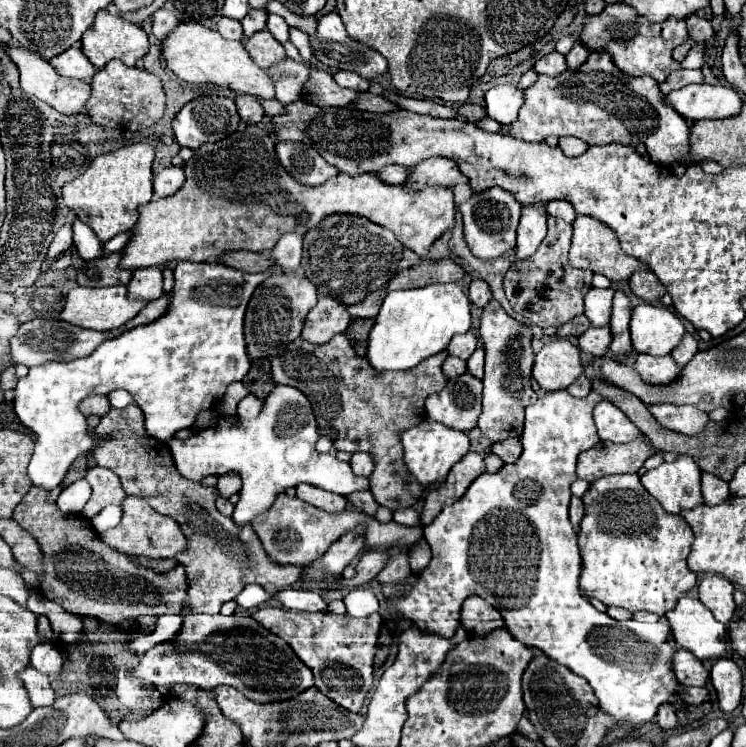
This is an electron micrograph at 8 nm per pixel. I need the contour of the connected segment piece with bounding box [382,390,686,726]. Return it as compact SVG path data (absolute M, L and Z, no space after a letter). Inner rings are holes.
M566 390L540 396L536 404L526 408L526 424L520 438L524 448L522 456L514 464L504 464L496 474L478 476L460 502L446 506L432 524L424 526L423 536L432 548L430 564L420 574L412 574L402 582L410 586L408 590L398 592L398 584L384 584L382 594L392 616L408 618L422 632L440 634L442 638L454 636L460 625L462 602L468 596L478 594L502 614L506 630L518 642L546 652L552 660L560 662L562 666L566 664L574 674L578 672L584 676L594 688L604 712L612 714L620 722L626 720L636 726L644 720L654 720L662 704L670 704L674 710L684 708L686 702L680 694L684 686L678 682L672 668L676 650L670 642L670 626L666 618L658 622L612 620L608 614L598 612L578 590L582 562L576 544L576 532L568 520L568 504L572 496L570 486L576 480L578 454L596 446L598 435L603 442L618 444L644 436L618 406L604 400L594 390L586 398L574 398ZM594 632L596 640L590 640L590 634Z

